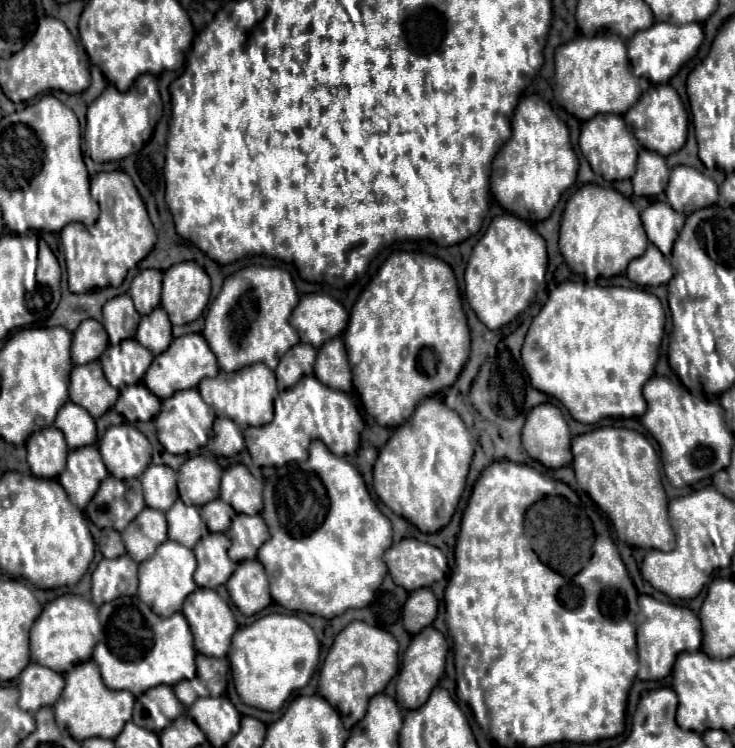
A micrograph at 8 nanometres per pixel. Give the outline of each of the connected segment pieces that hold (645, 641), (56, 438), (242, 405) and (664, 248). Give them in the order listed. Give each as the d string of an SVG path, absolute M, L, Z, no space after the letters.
M647 594L639 596L637 614L637 652L639 652L639 680L665 678L679 652L695 652L701 648L701 622L687 608L671 602L659 602Z
M43 428L27 438L27 462L33 476L57 478L65 468L67 444L59 428Z
M251 364L237 372L219 372L215 378L201 380L199 392L209 406L221 410L239 428L267 424L273 420L273 400L277 396L277 382L273 370L269 370L265 364Z
M653 201L651 206L641 212L641 220L649 242L655 244L665 254L665 258L669 258L673 242L685 224L685 216L673 212L667 202Z

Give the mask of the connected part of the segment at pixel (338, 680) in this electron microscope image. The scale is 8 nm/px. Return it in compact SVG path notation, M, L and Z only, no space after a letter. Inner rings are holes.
M355 620L347 624L333 640L333 646L329 648L329 654L325 656L325 662L319 672L319 694L333 704L341 712L343 724L347 728L353 728L365 712L369 700L383 692L387 682L395 676L399 664L399 644L393 638L391 632L371 626L367 622Z

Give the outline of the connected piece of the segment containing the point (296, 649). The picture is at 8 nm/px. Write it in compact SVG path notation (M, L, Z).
M267 614L249 626L238 628L227 656L239 698L259 710L279 710L295 690L307 686L317 668L319 652L313 628L293 614Z

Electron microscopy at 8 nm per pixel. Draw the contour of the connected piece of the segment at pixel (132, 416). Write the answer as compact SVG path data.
M133 384L129 388L123 388L115 404L115 410L131 424L153 420L159 408L161 408L161 400L153 396L153 392L145 388L145 384Z

